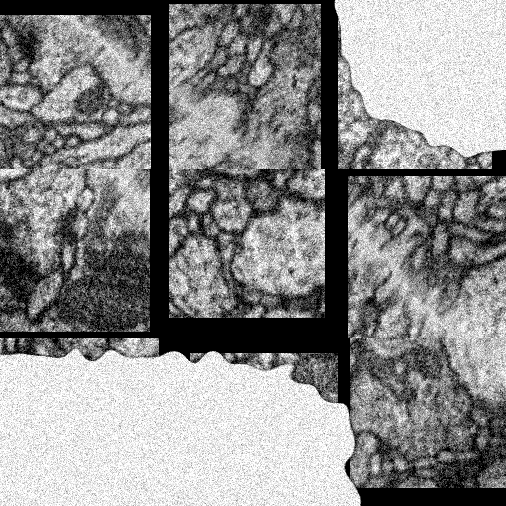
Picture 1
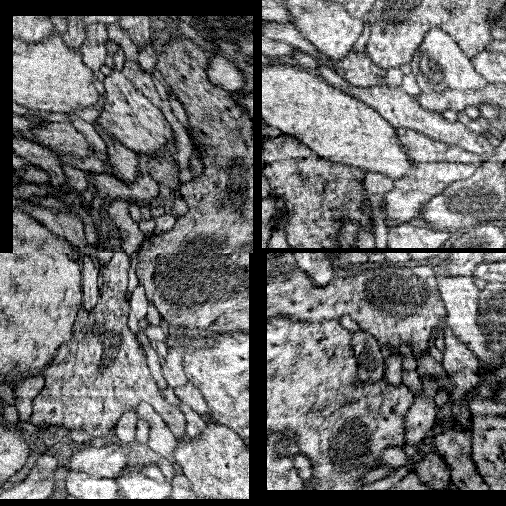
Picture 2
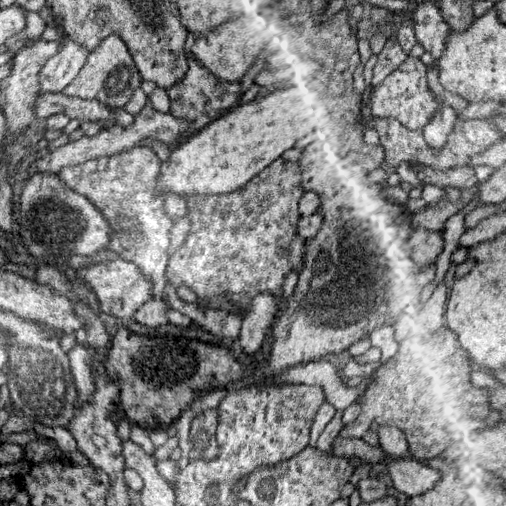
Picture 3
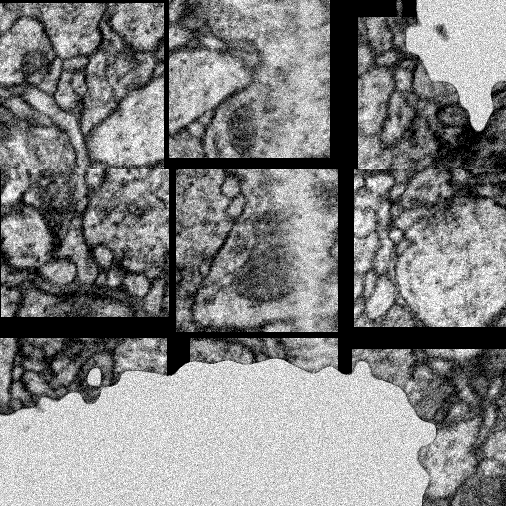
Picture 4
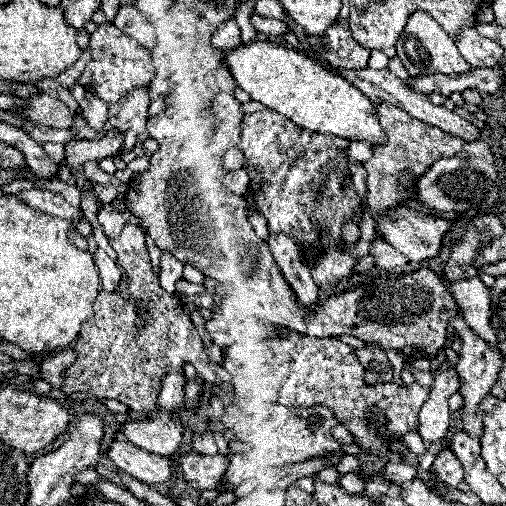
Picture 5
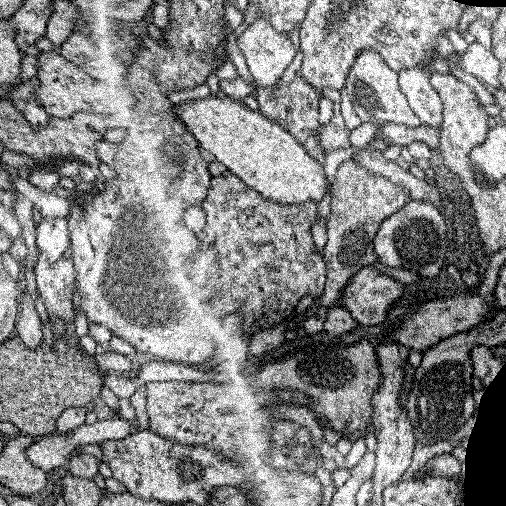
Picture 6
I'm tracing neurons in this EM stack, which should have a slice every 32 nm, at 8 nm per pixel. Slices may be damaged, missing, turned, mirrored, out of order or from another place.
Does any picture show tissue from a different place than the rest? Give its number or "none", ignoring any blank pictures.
none

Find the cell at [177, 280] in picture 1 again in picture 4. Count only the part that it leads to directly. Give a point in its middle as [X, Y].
[364, 102]

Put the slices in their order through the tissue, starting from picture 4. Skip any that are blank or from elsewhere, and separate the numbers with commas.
4, 6, 3, 5, 2, 1

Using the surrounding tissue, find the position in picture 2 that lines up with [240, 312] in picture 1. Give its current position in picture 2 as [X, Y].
[98, 131]

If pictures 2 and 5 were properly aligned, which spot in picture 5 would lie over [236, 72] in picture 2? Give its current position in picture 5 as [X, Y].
[237, 31]

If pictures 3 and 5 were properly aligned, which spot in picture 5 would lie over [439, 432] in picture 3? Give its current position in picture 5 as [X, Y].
[128, 384]

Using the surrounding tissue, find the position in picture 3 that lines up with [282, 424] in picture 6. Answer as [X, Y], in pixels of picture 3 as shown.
[210, 415]

